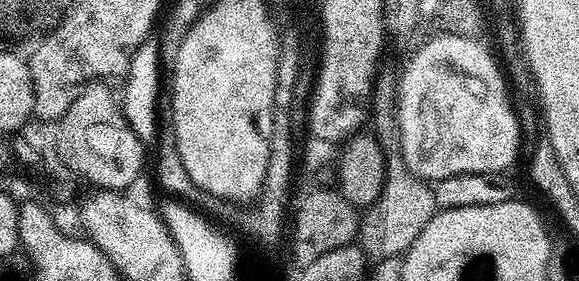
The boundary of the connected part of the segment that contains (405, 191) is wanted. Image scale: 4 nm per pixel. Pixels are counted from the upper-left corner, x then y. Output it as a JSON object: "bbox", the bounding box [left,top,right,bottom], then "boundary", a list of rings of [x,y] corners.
{"bbox":[360,71,439,259],"boundary":[[[382,71],[377,74],[368,113],[372,121],[374,117],[372,132],[386,157],[386,178],[376,203],[372,203],[361,214],[360,246],[370,259],[402,257],[412,247],[412,243],[416,243],[416,235],[424,231],[428,219],[434,217],[439,207],[431,182],[423,181],[415,173],[408,171],[402,158],[398,130],[398,78],[393,72],[390,74]]]}

